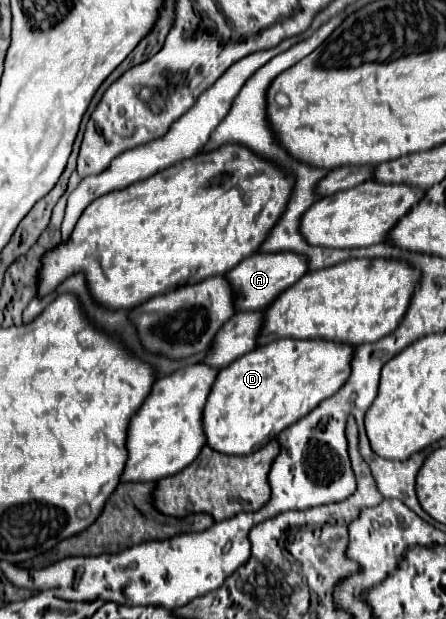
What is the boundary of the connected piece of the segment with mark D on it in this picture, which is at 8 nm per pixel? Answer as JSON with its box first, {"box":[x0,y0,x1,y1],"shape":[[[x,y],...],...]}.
{"box":[204,341,352,455],"shape":[[[272,341],[264,347],[256,347],[254,351],[246,353],[244,357],[236,359],[232,365],[218,371],[216,381],[210,389],[208,401],[204,405],[204,435],[206,445],[220,453],[228,455],[248,455],[268,441],[272,441],[280,431],[284,431],[294,421],[302,419],[310,413],[320,401],[332,397],[344,381],[350,377],[350,361],[352,361],[352,347],[338,345],[330,341]]]}

